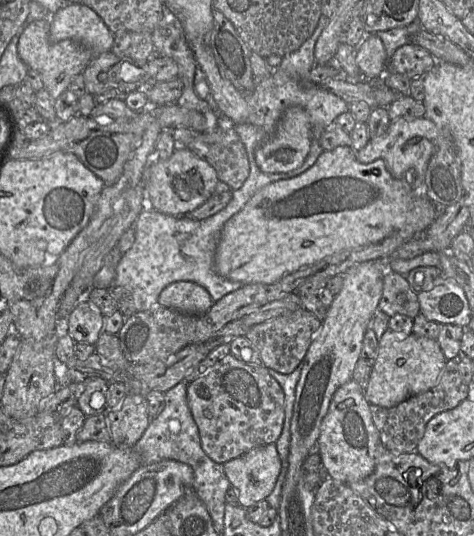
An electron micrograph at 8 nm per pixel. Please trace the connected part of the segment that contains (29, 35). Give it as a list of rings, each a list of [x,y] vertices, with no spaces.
[[[50,18],[33,21],[26,25],[19,37],[18,55],[29,69],[37,71],[44,89],[55,100],[67,90],[70,81],[83,73],[93,59],[92,53],[72,40],[54,42],[49,36]]]

